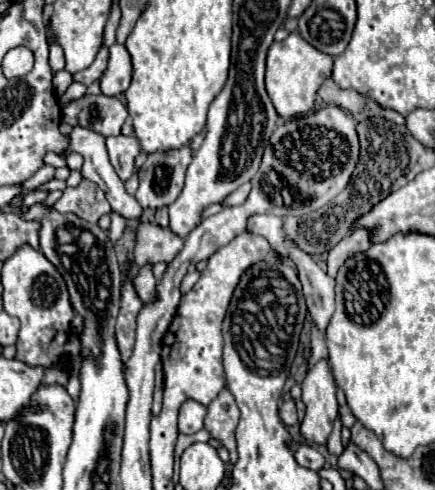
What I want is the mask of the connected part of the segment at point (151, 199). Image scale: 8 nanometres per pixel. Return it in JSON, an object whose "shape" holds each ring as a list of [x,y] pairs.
{"shape":[[[190,145],[166,153],[150,153],[138,177],[140,187],[136,199],[142,207],[158,209],[176,201],[184,187],[188,163],[192,161]]]}

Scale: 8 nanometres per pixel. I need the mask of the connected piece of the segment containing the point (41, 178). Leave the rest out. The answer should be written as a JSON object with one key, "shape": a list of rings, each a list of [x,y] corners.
{"shape":[[[45,164],[44,167],[41,167],[34,177],[30,177],[28,181],[24,181],[24,193],[28,193],[28,191],[32,191],[34,187],[38,187],[38,185],[42,185],[44,181],[48,181],[48,179],[52,179],[54,177],[54,167]]]}

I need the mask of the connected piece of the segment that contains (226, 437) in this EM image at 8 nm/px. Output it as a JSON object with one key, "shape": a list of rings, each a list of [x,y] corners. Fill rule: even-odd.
{"shape":[[[224,387],[218,397],[208,405],[208,413],[204,419],[204,429],[218,439],[228,451],[230,451],[230,461],[236,461],[236,441],[234,441],[234,431],[238,425],[238,405],[232,397],[232,393],[228,391],[228,387]]]}

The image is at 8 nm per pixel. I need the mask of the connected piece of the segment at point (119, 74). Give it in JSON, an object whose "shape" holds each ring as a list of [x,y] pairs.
{"shape":[[[114,43],[110,47],[110,61],[108,61],[108,69],[104,71],[100,85],[102,85],[102,93],[116,97],[122,95],[132,79],[132,63],[130,63],[130,55],[126,51],[124,45]]]}

